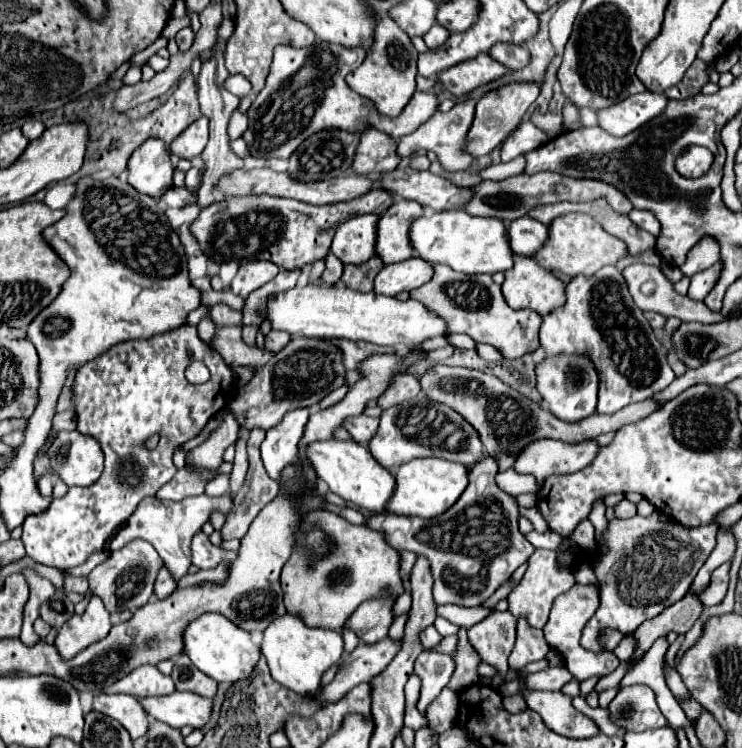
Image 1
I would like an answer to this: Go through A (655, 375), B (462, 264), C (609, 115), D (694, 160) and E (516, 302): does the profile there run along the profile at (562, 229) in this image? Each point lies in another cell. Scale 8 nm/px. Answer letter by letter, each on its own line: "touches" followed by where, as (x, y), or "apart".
A: touches (595, 272)
B: apart
C: apart
D: apart
E: touches (542, 267)

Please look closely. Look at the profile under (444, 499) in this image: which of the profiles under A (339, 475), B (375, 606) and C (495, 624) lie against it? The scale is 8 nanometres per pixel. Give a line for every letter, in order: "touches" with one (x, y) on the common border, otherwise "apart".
A: touches (392, 493)
B: apart
C: apart

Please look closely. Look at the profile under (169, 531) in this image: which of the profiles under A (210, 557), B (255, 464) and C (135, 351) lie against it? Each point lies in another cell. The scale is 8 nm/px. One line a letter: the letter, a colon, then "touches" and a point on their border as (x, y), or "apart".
A: touches (191, 544)
B: touches (233, 505)
C: touches (127, 520)

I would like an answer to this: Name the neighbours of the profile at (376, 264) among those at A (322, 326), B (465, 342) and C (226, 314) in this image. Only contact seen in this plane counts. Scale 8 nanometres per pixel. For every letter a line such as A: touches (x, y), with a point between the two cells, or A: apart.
A: touches (354, 289)
B: apart
C: apart

